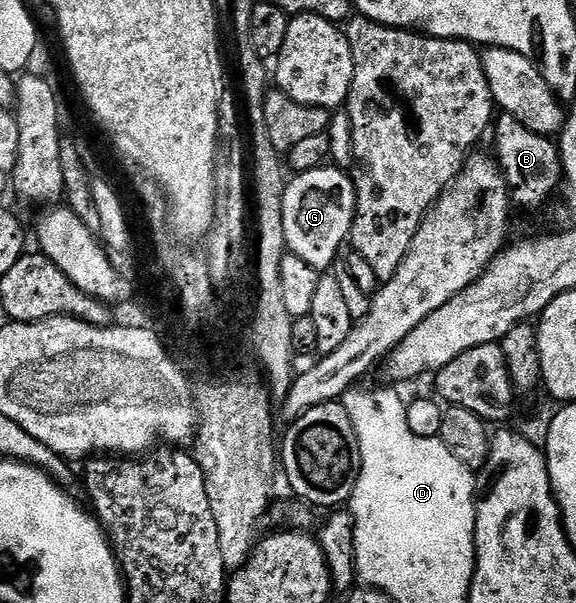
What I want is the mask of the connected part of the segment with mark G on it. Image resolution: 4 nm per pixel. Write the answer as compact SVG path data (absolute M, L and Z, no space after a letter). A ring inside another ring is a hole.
M322 167L296 174L285 186L285 248L288 252L299 255L299 259L303 259L303 263L307 263L312 269L332 270L338 260L337 252L340 251L341 244L350 240L351 217L348 212L345 214L345 181L347 185L347 173L344 168Z

